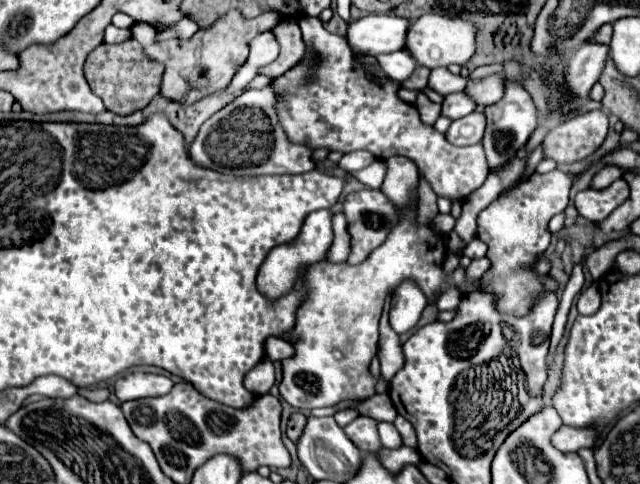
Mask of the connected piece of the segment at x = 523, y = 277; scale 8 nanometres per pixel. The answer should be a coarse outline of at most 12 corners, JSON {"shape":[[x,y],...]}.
{"shape":[[533,174],[477,216],[479,290],[527,316],[553,276],[533,270],[573,178]]}

